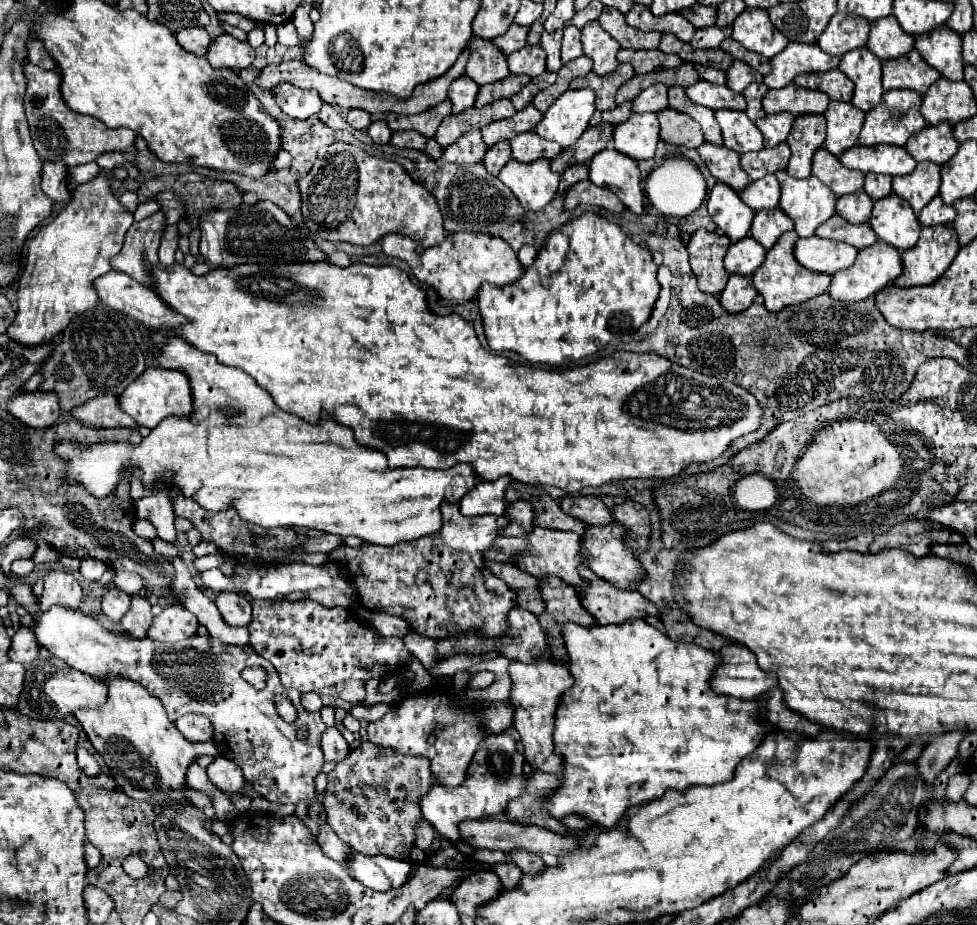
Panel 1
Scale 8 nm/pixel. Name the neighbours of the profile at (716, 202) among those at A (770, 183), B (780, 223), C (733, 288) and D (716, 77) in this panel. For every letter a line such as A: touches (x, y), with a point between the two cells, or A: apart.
A: touches (746, 203)
B: touches (751, 223)
C: apart
D: apart

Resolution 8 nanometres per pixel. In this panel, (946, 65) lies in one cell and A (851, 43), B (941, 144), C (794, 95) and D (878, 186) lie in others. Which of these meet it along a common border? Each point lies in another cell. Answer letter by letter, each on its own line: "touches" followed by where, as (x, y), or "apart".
A: apart
B: apart
C: apart
D: apart

